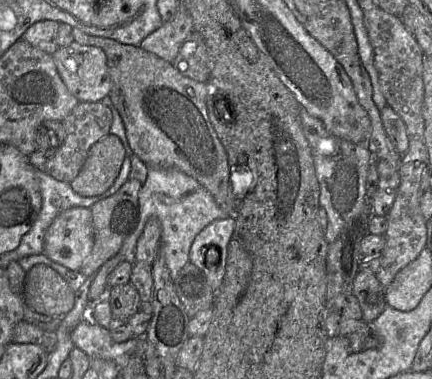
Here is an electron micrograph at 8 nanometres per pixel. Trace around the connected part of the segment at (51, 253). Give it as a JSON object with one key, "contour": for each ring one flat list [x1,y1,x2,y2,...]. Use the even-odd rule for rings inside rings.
{"contour":[[73,207,60,213,47,230,44,253,52,261,80,271,91,255,95,231,91,208]]}

